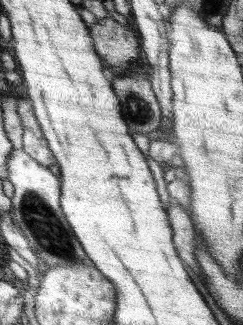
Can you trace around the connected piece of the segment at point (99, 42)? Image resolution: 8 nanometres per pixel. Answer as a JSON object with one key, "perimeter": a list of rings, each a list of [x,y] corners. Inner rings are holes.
{"perimeter":[[[112,17],[98,21],[90,28],[94,51],[111,67],[122,67],[142,60],[141,42],[131,26],[124,27]]]}

